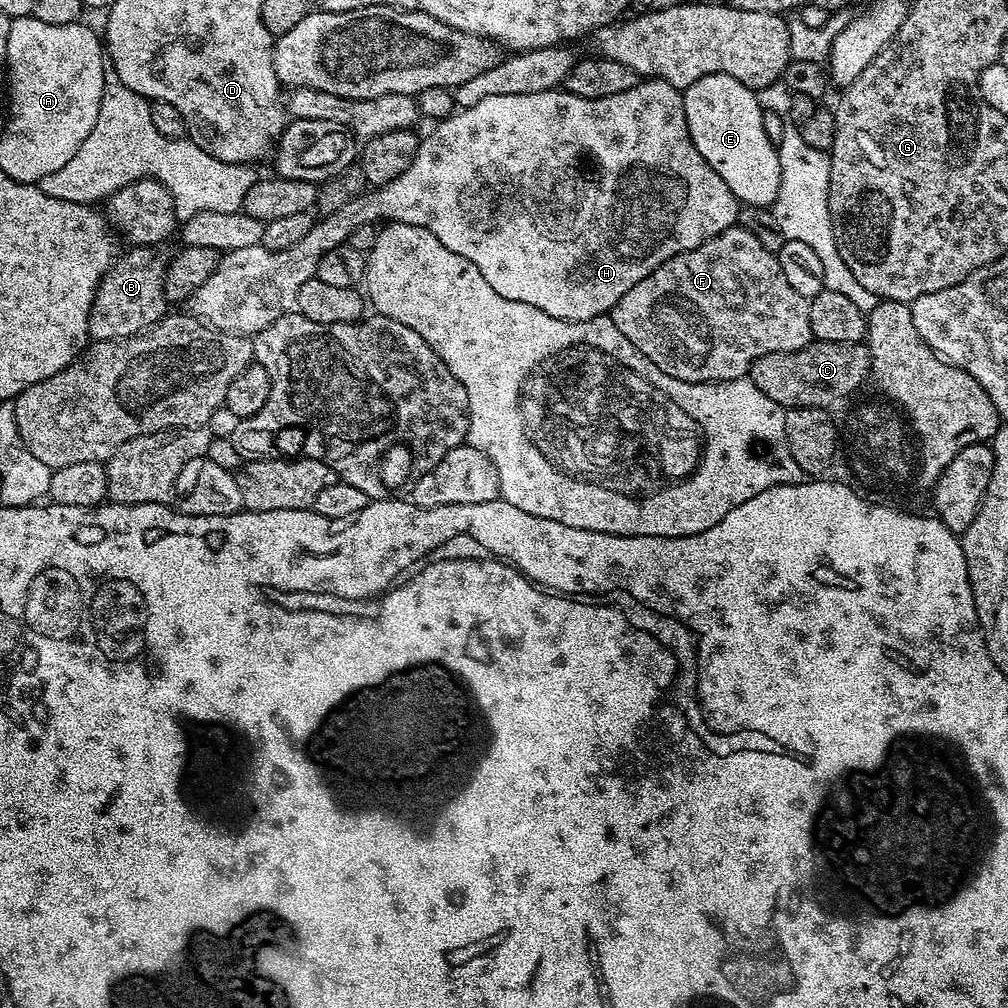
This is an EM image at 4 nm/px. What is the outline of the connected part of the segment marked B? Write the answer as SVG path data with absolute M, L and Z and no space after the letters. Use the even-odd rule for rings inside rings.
M167 243L129 247L129 252L125 256L123 253L101 278L88 323L88 335L92 340L121 340L127 336L136 336L164 319L170 307L164 289L166 270L174 255L173 249L168 247Z

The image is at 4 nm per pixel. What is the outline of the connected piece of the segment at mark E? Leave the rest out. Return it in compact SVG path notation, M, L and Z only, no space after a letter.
M706 74L698 78L688 88L683 89L684 109L686 110L686 126L690 130L690 138L702 154L702 158L730 186L741 205L750 208L767 209L776 200L780 185L780 154L777 145L766 134L764 125L765 109L760 107L759 95L746 87L738 78L730 78L730 74Z

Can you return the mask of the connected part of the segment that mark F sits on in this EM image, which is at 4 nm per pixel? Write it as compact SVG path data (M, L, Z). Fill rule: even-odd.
M733 226L722 234L711 236L706 242L702 242L702 246L694 250L679 252L677 256L672 256L646 278L642 278L638 286L630 286L630 290L626 290L626 294L622 294L622 298L612 307L610 315L614 326L618 326L618 330L622 330L622 334L626 334L626 338L630 338L630 342L634 342L634 346L642 350L642 354L646 354L646 358L650 358L650 362L654 362L654 366L658 366L666 374L695 384L715 384L717 380L737 380L740 376L748 376L755 360L766 354L802 350L812 343L814 337L810 330L809 303L809 297L798 294L798 290L793 290L790 282L786 282L786 274L782 274L782 266L778 262L776 253L766 250L750 230Z

